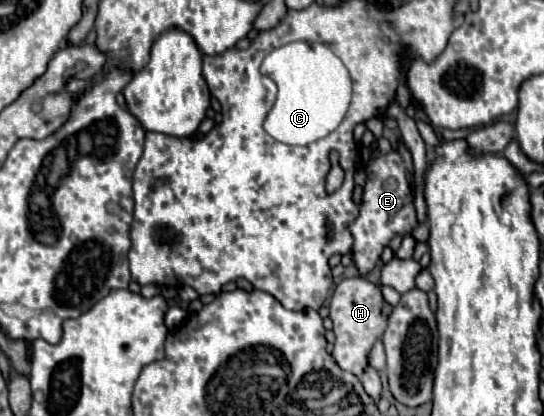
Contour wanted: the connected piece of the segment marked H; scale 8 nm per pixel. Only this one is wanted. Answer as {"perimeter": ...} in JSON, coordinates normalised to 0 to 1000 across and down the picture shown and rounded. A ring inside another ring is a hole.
{"perimeter":[[[667,663],[627,673],[608,712],[608,731],[605,731],[608,755],[605,760],[612,769],[612,798],[616,798],[612,861],[619,865],[619,875],[631,889],[649,894],[653,904],[664,904],[664,894],[675,880],[678,841],[686,837],[689,817],[697,817],[711,788],[711,764],[704,760],[700,736],[704,736],[700,692],[693,692]]]}

